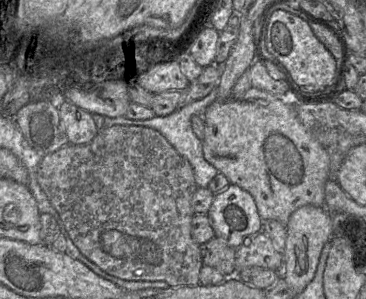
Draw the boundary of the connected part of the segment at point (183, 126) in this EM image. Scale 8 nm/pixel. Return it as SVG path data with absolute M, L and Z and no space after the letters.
M217 87L214 88L206 97L190 102L189 104L183 106L182 108L176 110L175 112L167 116L155 116L146 120L131 120L123 117L110 118L107 116L102 116L99 114L92 114L92 118L95 122L95 125L99 130L105 129L108 127L121 125L121 126L142 126L149 127L160 132L166 140L175 148L175 150L190 163L194 179L197 187L206 188L208 187L209 182L218 174L218 170L208 163L203 155L202 141L197 138L193 132L191 126L191 117L193 115L203 116L206 109L217 99Z

